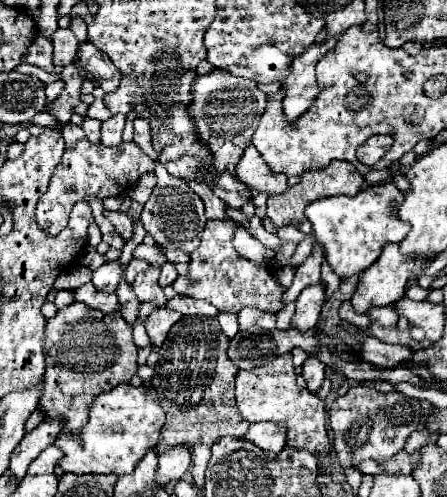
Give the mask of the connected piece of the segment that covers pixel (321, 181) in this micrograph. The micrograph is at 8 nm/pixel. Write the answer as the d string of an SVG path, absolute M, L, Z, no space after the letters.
M332 160L326 168L318 168L318 170L310 170L310 172L304 172L300 182L292 188L288 188L286 192L282 194L274 194L268 198L268 218L270 222L276 226L276 228L282 228L282 226L296 226L300 232L304 234L310 234L312 228L308 226L308 220L304 216L304 208L318 200L318 198L324 198L324 196L336 196L336 194L344 194L344 196L354 196L360 192L364 184L364 178L362 174L358 174L358 170L354 168L354 164L346 164L346 160Z

